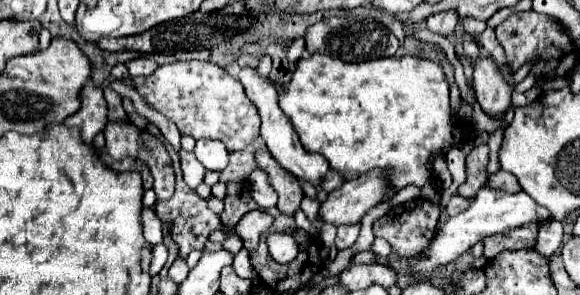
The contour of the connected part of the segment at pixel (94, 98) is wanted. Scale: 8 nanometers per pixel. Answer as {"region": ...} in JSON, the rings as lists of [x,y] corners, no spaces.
{"region":[[[86,83],[80,93],[80,111],[64,121],[66,127],[78,127],[84,143],[92,143],[92,139],[104,131],[108,125],[108,105],[102,95],[102,89],[94,83]]]}

